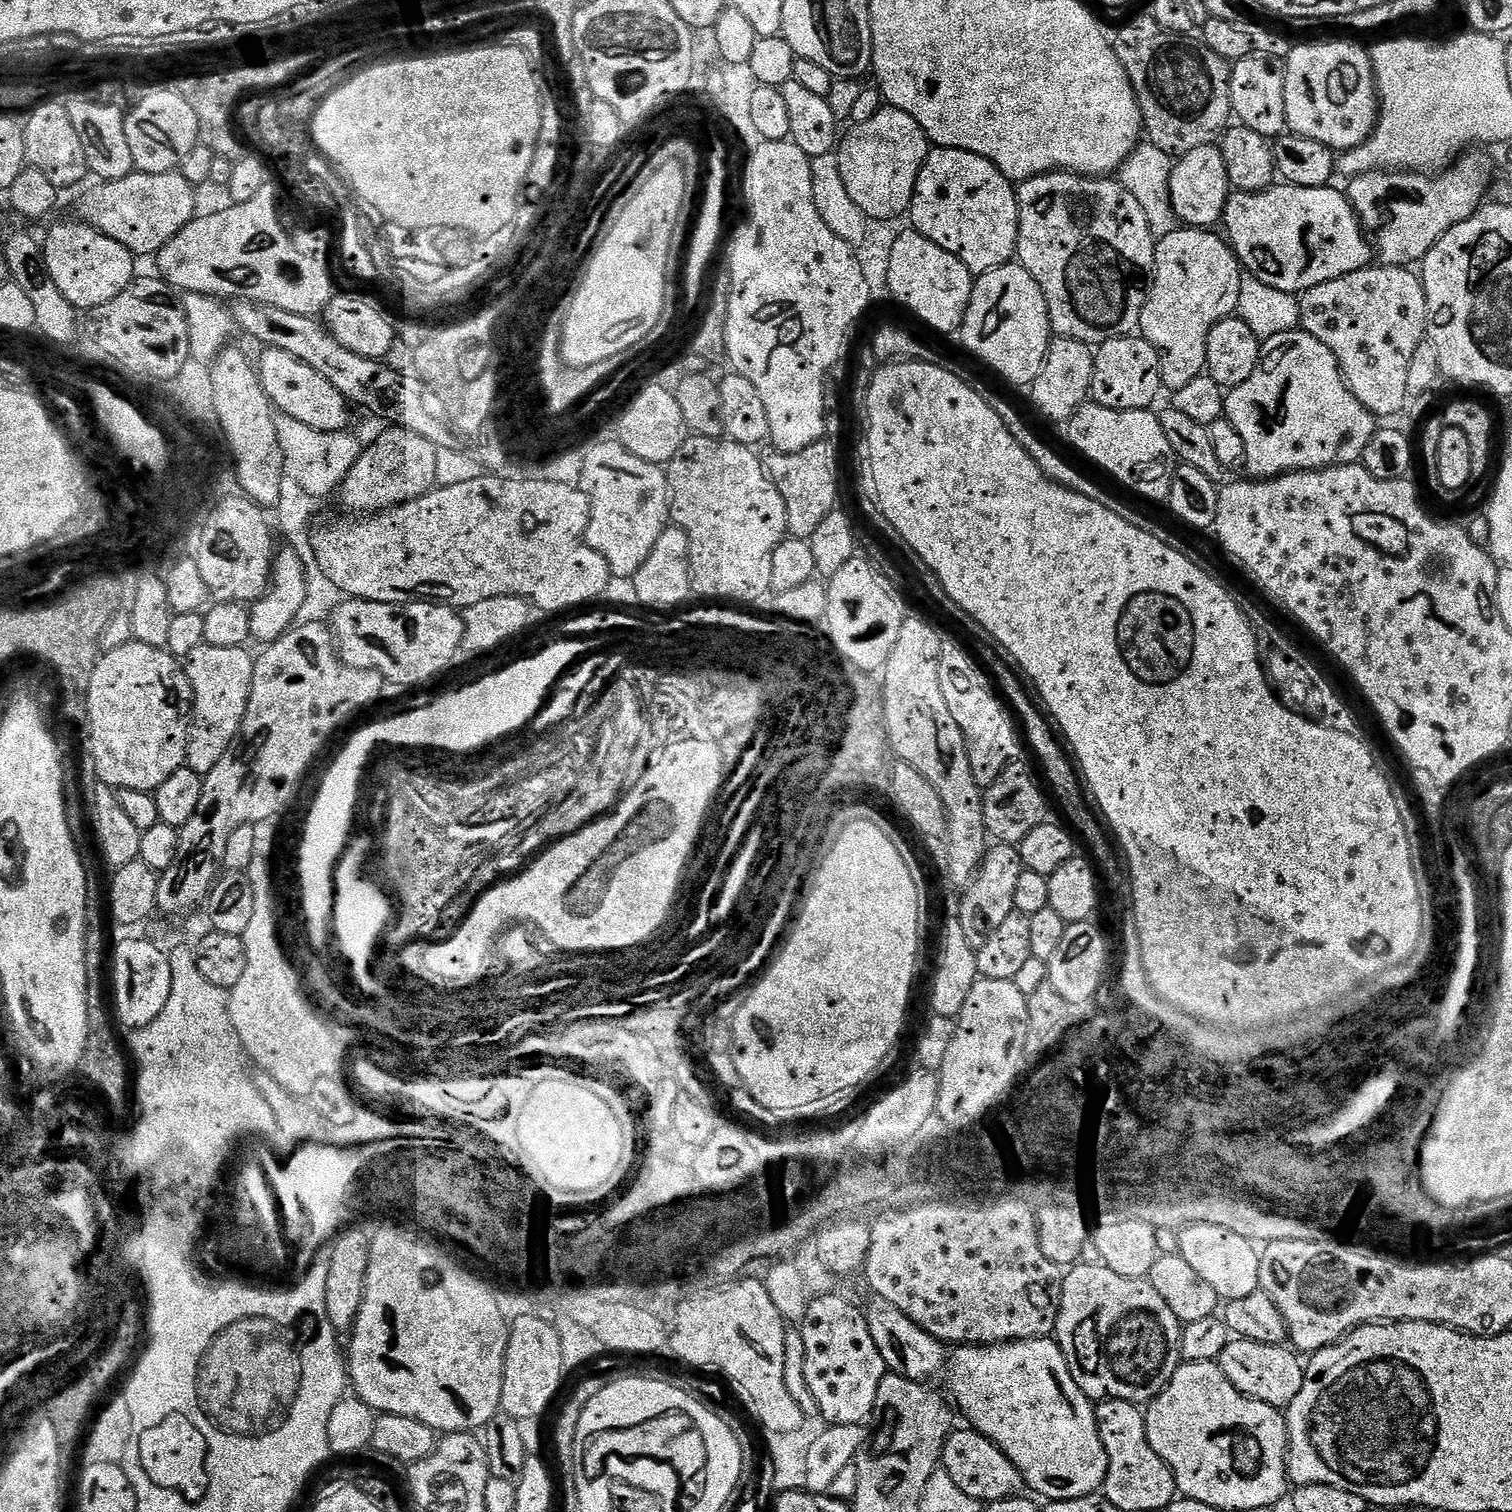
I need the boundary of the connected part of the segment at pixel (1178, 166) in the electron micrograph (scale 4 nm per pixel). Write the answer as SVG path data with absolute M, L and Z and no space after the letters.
M1216 144L1198 146L1198 150L1190 150L1173 163L1170 174L1170 202L1172 212L1181 225L1206 229L1219 225L1223 221L1229 195L1226 158Z

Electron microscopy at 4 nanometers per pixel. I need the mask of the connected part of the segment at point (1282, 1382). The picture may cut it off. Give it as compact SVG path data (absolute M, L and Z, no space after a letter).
M1232 1338L1229 1339L1226 1350L1222 1350L1218 1363L1222 1374L1226 1374L1226 1378L1230 1378L1232 1385L1242 1394L1284 1410L1290 1402L1294 1402L1294 1398L1298 1398L1298 1390L1302 1390L1305 1365L1299 1358L1301 1359L1291 1347L1284 1344Z

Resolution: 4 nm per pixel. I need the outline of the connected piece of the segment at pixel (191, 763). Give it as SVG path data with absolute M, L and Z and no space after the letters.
M200 644L198 650L190 650L188 656L183 657L184 673L192 687L192 715L188 730L188 759L186 767L194 770L199 776L207 776L214 766L218 766L218 758L226 754L232 743L241 735L244 727L244 715L248 709L248 699L252 689L253 653L248 653L247 647L227 648L226 646L210 646Z

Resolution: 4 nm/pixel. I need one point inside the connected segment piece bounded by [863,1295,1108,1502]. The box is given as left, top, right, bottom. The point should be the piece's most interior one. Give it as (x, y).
(1021, 1395)

